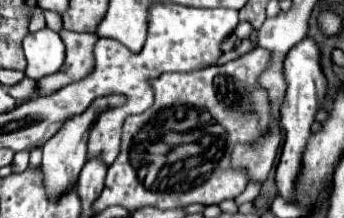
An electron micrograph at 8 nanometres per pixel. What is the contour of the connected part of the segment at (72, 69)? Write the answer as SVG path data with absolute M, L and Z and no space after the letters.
M60 30L58 34L60 34L62 42L66 44L66 60L64 60L62 68L54 76L44 76L42 80L38 80L36 94L26 98L26 100L54 94L60 88L64 88L64 86L68 86L72 82L78 82L86 74L92 72L96 36L78 34L78 32L70 32L70 30Z

